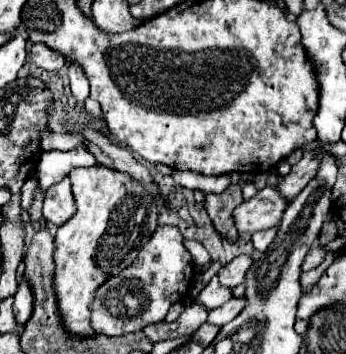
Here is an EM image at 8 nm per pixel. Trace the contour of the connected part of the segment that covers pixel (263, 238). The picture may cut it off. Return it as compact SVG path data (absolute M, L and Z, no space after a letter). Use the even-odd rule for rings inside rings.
M265 229L265 231L253 233L253 245L255 245L255 249L261 251L261 253L265 253L267 247L269 247L269 243L273 241L275 233L277 233L277 229Z

